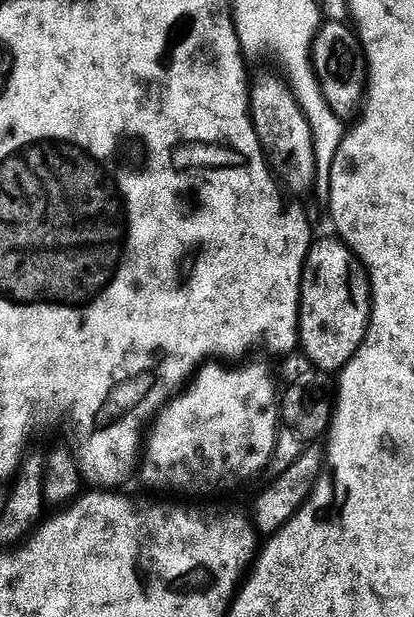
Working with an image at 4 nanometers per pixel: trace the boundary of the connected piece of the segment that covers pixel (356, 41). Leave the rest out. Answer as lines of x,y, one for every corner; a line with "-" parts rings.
325,21
312,42
312,65
316,67
316,78
334,116
338,116
345,124
355,123
361,117
368,97
368,60
364,57
364,47
360,45
360,39
354,33
353,27
343,26
340,22

